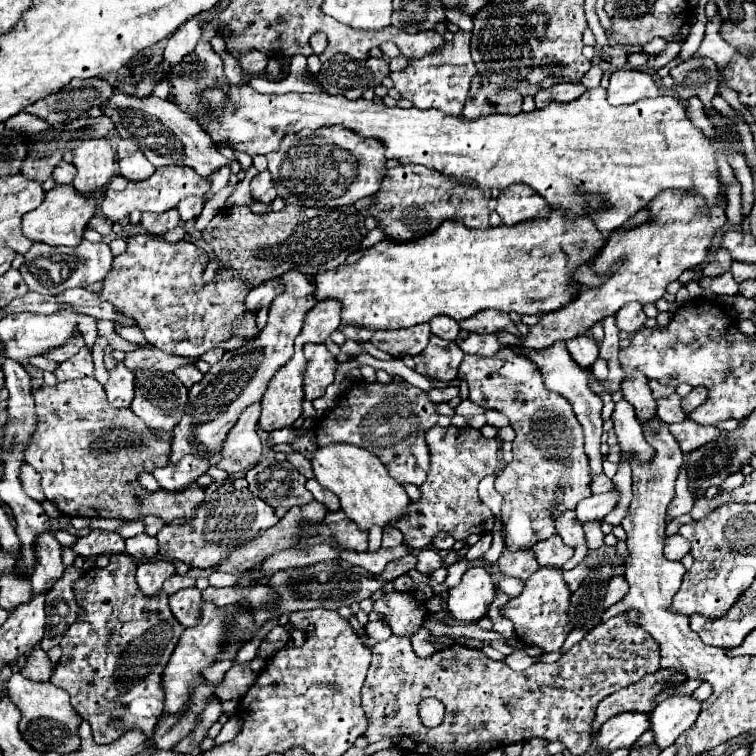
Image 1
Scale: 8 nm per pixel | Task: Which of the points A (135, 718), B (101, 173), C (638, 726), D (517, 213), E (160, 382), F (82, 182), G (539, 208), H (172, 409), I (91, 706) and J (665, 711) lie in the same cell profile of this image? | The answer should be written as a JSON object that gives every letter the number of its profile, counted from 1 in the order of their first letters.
{"A":1,"B":2,"C":3,"D":4,"E":5,"F":2,"G":4,"H":5,"I":1,"J":6}

